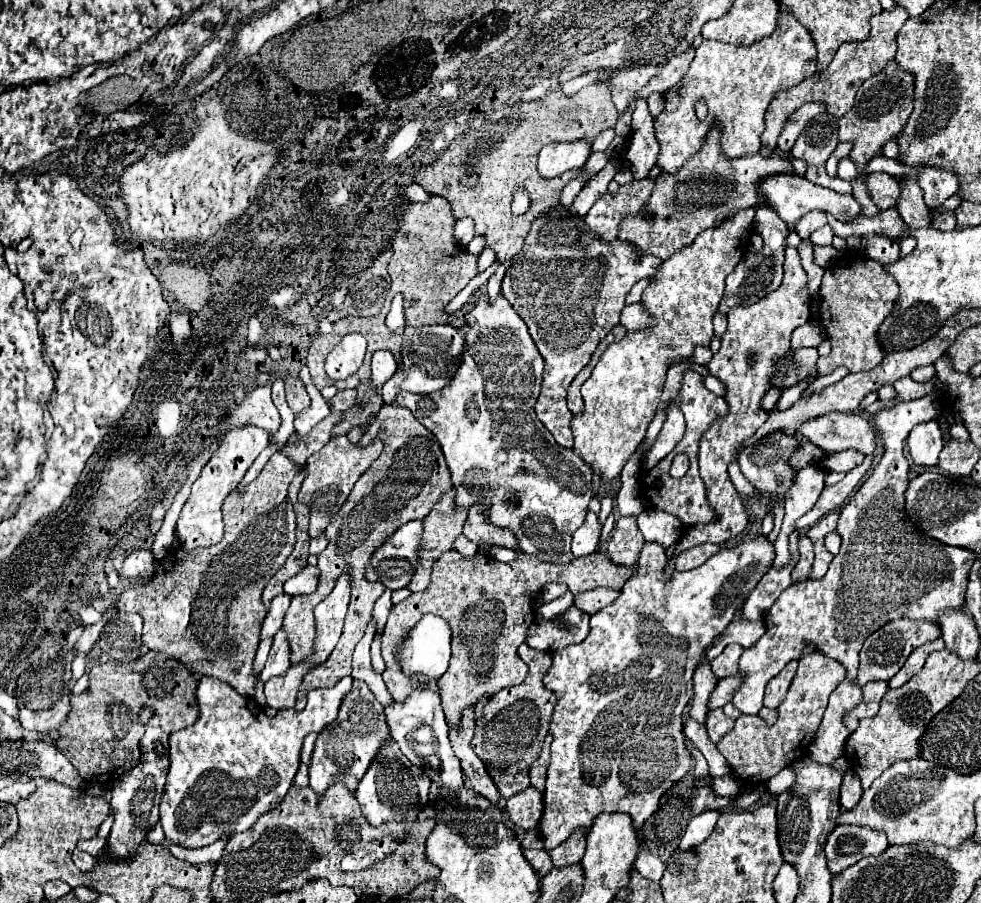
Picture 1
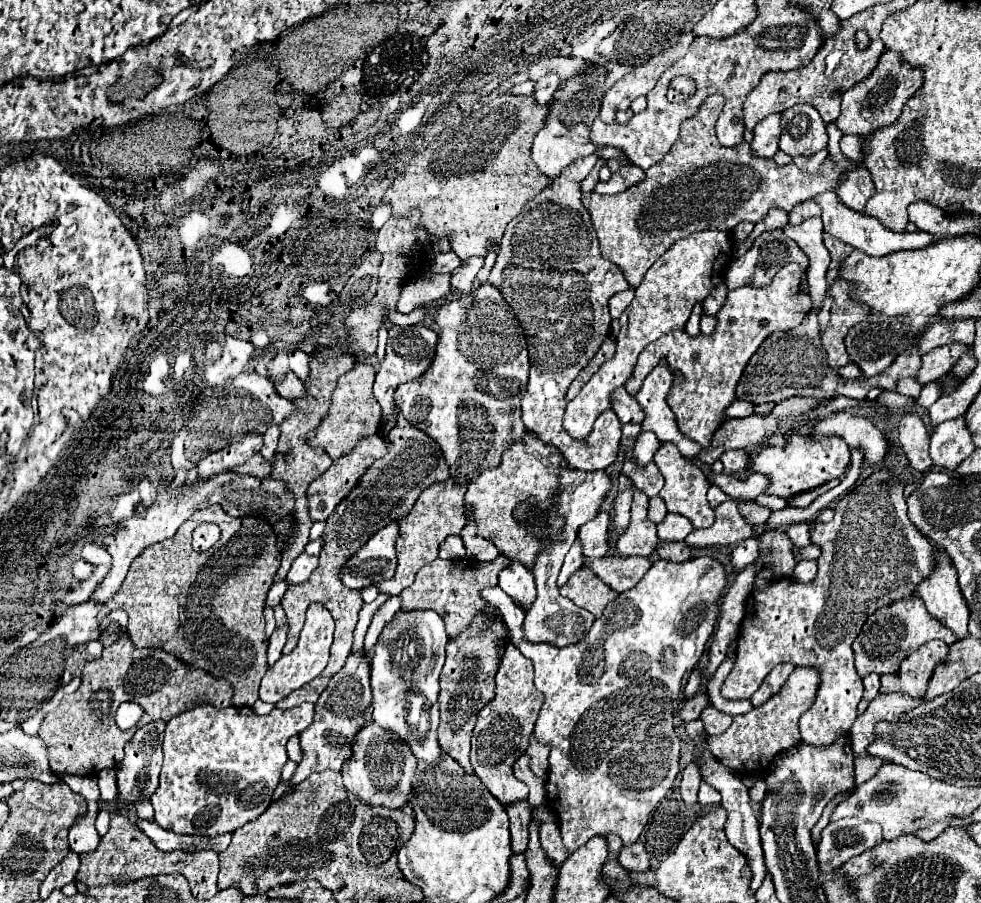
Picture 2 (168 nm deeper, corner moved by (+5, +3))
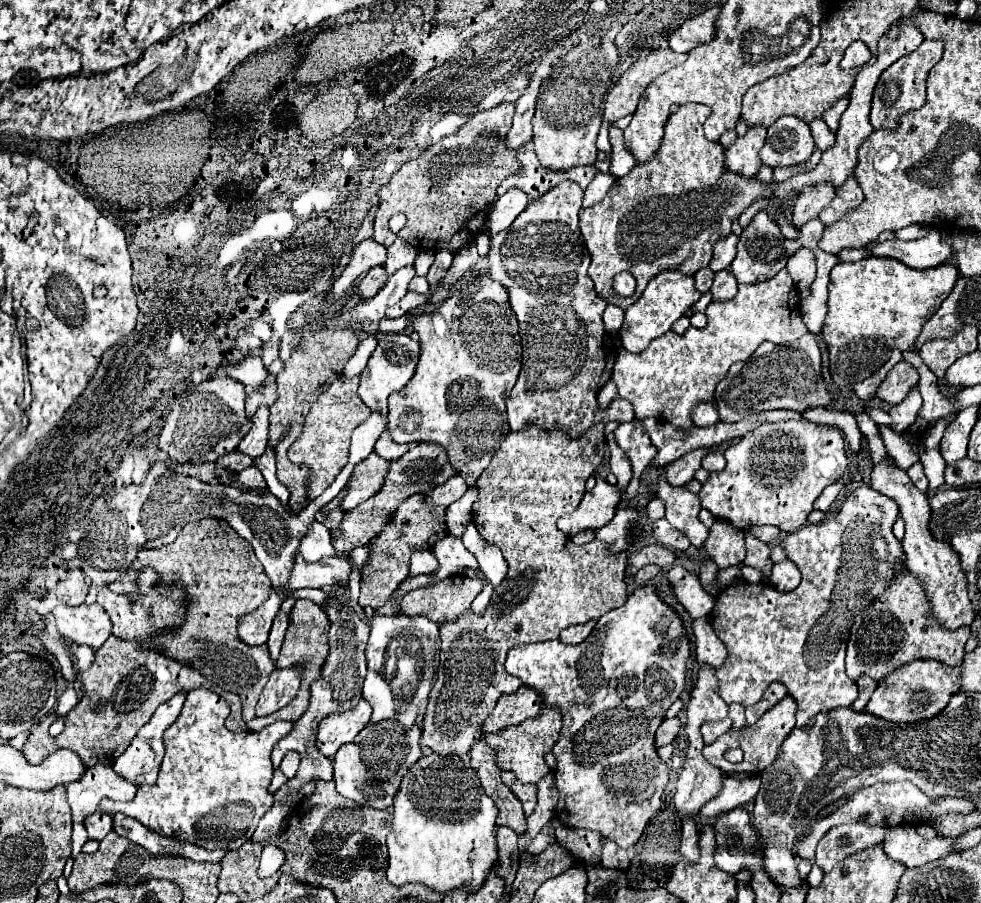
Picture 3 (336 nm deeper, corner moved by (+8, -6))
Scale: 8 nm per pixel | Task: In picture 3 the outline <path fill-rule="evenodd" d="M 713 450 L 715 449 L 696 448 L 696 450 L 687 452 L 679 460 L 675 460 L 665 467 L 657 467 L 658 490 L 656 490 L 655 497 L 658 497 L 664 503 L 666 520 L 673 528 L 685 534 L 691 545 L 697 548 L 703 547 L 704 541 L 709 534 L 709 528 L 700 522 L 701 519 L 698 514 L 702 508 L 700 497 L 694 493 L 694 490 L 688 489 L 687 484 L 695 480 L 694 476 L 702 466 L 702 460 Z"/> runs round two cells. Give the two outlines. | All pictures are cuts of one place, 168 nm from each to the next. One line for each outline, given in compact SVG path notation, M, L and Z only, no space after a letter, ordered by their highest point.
M696 448L665 466L665 479L674 486L684 486L695 480L694 476L702 466L702 460L712 453L714 448Z
M657 467L657 475L658 490L655 497L664 503L666 520L673 528L685 534L693 547L702 548L709 528L700 522L700 497L687 485L669 484L665 479L665 467Z

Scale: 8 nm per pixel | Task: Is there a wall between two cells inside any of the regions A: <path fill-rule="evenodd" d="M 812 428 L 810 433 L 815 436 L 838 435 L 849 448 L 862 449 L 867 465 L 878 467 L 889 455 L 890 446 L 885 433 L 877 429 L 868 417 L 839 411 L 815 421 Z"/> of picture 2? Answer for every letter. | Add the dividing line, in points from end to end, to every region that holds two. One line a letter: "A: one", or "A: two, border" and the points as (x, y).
A: one

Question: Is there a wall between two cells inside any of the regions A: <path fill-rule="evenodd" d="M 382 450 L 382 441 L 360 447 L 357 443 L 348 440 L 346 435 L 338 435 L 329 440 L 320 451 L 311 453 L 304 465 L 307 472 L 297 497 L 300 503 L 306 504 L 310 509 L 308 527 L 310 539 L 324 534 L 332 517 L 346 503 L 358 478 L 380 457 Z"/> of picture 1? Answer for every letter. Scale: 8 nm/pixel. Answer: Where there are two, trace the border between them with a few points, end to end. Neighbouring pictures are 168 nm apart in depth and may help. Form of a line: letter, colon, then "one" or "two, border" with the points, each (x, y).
A: one

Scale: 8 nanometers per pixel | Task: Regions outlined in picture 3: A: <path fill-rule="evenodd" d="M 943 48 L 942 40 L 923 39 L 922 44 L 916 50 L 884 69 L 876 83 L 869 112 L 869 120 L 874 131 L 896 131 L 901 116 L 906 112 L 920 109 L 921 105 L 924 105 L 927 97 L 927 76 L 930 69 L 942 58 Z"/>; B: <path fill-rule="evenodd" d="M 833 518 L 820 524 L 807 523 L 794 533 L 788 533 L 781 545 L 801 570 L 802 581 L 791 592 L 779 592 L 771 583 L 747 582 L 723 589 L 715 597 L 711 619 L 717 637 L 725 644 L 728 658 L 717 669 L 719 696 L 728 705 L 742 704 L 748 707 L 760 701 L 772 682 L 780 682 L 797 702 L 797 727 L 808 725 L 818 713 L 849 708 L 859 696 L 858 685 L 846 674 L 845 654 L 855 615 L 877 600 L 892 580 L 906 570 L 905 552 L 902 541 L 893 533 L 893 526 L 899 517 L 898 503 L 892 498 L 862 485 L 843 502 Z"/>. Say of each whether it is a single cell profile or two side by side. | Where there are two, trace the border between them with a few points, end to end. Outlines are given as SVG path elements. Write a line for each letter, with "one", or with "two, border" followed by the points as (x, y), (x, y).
A: one
B: one

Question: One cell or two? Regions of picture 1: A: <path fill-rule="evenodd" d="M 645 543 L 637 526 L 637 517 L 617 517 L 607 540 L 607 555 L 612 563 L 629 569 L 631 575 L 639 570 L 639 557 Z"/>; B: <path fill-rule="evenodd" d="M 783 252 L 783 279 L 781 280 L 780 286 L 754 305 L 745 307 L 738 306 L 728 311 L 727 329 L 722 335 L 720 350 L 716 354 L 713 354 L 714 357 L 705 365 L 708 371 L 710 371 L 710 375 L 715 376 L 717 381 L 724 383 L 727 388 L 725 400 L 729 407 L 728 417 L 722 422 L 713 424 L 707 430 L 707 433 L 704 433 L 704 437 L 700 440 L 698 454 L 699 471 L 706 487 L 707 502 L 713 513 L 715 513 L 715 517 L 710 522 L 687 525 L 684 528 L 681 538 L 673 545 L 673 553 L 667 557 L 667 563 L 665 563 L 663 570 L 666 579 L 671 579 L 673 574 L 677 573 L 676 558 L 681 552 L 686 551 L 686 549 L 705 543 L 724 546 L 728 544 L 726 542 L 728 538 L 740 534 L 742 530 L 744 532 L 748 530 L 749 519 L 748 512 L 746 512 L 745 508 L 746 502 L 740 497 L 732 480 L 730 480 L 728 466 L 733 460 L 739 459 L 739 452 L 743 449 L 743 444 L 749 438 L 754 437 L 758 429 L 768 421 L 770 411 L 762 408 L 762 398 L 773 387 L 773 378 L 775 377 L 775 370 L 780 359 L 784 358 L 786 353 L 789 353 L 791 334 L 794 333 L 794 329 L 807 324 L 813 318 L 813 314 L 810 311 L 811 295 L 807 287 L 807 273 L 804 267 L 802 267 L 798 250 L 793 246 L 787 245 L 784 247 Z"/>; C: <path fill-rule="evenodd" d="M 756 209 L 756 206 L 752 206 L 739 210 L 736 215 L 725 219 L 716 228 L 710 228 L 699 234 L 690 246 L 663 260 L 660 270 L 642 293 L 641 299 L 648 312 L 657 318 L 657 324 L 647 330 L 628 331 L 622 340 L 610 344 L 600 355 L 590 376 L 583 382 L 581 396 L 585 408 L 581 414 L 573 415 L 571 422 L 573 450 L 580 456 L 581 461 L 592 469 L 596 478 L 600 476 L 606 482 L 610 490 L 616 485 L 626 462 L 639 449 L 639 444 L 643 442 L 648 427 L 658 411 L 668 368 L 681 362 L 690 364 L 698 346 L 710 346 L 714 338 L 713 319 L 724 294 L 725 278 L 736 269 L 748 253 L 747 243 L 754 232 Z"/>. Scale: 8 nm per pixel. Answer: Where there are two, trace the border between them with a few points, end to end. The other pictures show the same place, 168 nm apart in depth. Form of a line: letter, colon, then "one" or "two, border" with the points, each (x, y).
A: one
B: one
C: one

